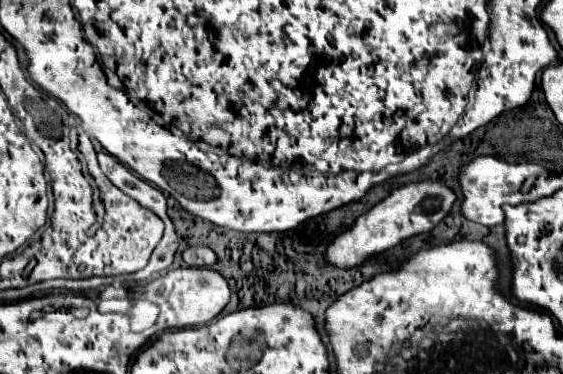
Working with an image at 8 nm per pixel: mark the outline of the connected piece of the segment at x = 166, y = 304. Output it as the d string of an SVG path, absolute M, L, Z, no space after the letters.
M180 267L146 285L146 299L162 301L162 331L210 323L230 301L228 279L210 267Z

